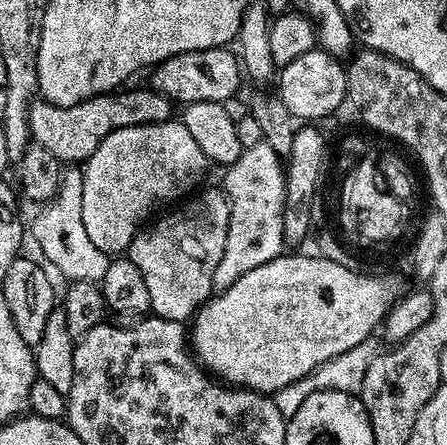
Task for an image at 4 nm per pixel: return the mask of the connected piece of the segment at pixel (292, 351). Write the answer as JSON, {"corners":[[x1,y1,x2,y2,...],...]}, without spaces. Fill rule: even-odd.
{"corners":[[283,253,281,258,252,272,244,272,236,284,215,293,192,319,192,349,201,365,215,379,234,388,273,396,280,388,300,380,298,375,298,266,330,266,332,260,314,254]]}

